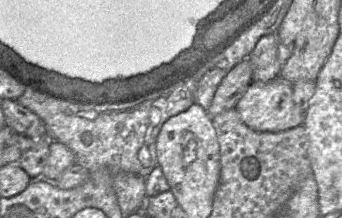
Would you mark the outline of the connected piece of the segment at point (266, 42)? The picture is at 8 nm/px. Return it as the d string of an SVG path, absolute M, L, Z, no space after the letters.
M276 34L263 37L248 59L251 63L253 81L269 82L279 77L278 38Z

